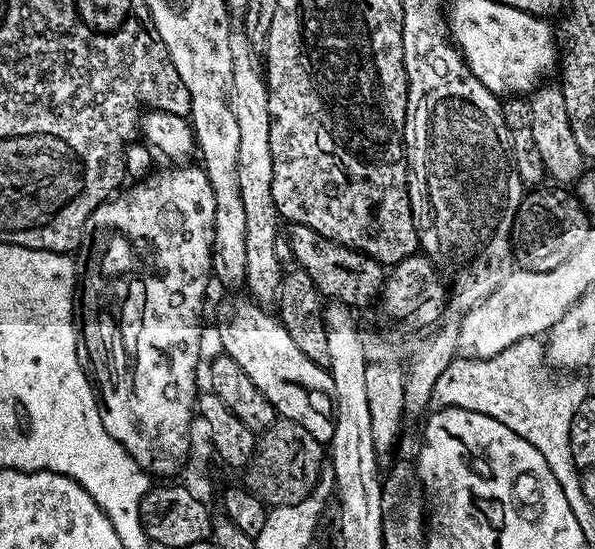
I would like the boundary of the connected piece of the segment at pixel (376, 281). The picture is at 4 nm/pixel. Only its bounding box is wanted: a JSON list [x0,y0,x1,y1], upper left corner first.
[287,224,387,310]

